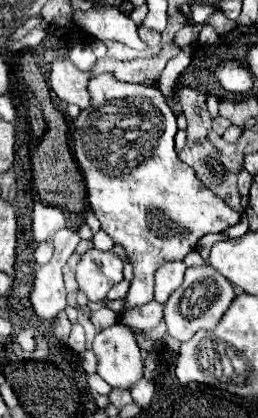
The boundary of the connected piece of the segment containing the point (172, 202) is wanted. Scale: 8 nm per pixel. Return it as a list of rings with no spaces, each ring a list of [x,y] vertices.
[[[98,74],[90,80],[90,106],[80,112],[74,120],[74,156],[82,168],[88,204],[100,220],[108,236],[124,246],[132,266],[134,278],[126,294],[126,308],[142,306],[154,298],[154,272],[166,264],[176,262],[182,256],[196,248],[196,242],[210,232],[222,232],[242,220],[242,214],[230,208],[222,198],[208,190],[174,152],[174,134],[176,134],[176,116],[170,106],[164,102],[156,86],[126,84],[120,82],[114,74]]]

